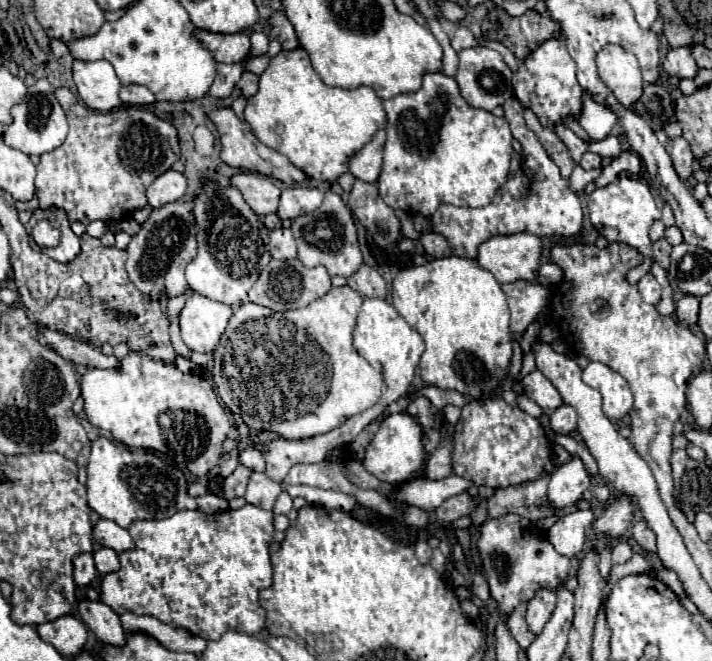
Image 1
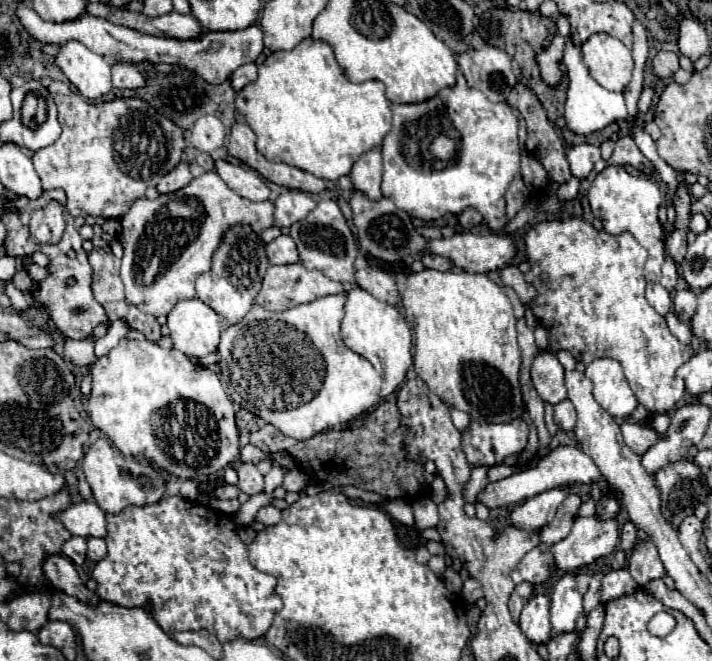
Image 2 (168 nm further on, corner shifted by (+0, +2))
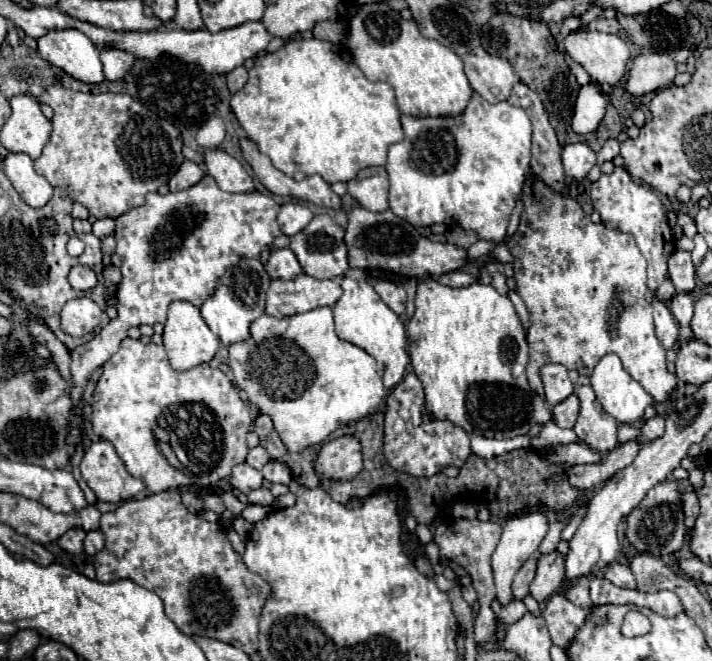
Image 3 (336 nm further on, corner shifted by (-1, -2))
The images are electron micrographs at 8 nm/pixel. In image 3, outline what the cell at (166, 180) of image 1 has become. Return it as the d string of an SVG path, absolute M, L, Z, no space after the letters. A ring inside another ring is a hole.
M185 160L181 164L181 168L177 170L177 174L169 180L169 188L171 192L177 192L177 190L187 190L191 186L195 186L201 178L205 176L203 168L191 160Z

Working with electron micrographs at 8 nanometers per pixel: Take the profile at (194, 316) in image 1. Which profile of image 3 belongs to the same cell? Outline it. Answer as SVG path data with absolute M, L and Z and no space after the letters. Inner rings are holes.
M173 302L169 306L169 318L167 318L165 330L163 330L163 346L167 350L171 368L175 372L185 372L185 370L191 370L191 368L195 368L199 364L209 362L215 356L215 352L219 350L221 342L209 330L209 326L205 324L205 320L201 318L199 308L195 308L189 302Z

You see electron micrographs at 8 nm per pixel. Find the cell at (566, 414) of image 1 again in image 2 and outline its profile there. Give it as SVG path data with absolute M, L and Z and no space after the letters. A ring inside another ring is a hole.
M562 400L560 404L554 406L554 422L560 430L570 432L576 426L576 410L570 400Z

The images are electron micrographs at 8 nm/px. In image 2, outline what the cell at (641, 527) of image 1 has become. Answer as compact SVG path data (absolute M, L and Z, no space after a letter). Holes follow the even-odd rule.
M640 540L634 544L634 554L628 560L628 570L636 580L636 584L640 586L648 584L650 580L662 578L666 574L658 558L658 550L650 540Z

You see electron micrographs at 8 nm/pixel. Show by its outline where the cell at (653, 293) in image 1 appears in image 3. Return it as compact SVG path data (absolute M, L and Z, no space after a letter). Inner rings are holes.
M653 298L653 318L655 318L655 334L657 334L659 342L663 344L665 350L671 350L679 338L677 320L669 312L667 304L659 302L657 298Z

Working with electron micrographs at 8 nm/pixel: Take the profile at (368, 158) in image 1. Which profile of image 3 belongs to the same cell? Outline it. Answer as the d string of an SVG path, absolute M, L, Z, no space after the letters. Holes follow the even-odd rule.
M365 168L349 184L349 194L371 212L385 212L389 208L389 176L385 168Z

